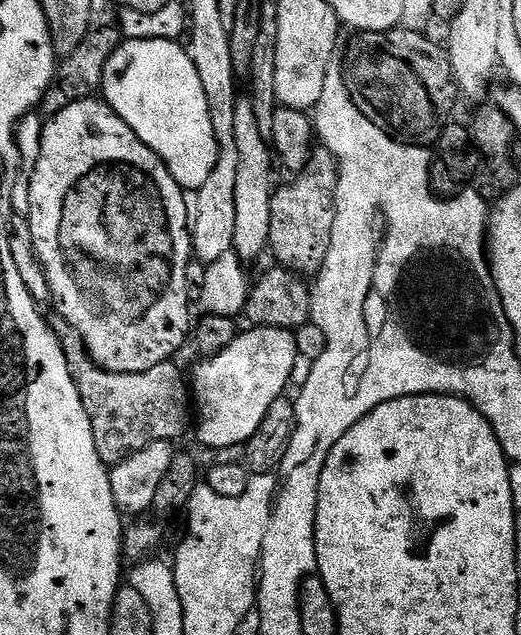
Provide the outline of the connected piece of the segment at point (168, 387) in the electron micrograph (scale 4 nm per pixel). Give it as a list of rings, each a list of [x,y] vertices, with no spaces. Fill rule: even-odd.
[[[66,325],[54,328],[59,350],[69,365],[73,385],[81,393],[89,425],[93,425],[93,441],[101,461],[114,465],[125,461],[133,453],[154,443],[176,441],[193,423],[193,391],[189,379],[183,376],[175,361],[153,365],[141,373],[113,373],[98,367],[77,329]]]

